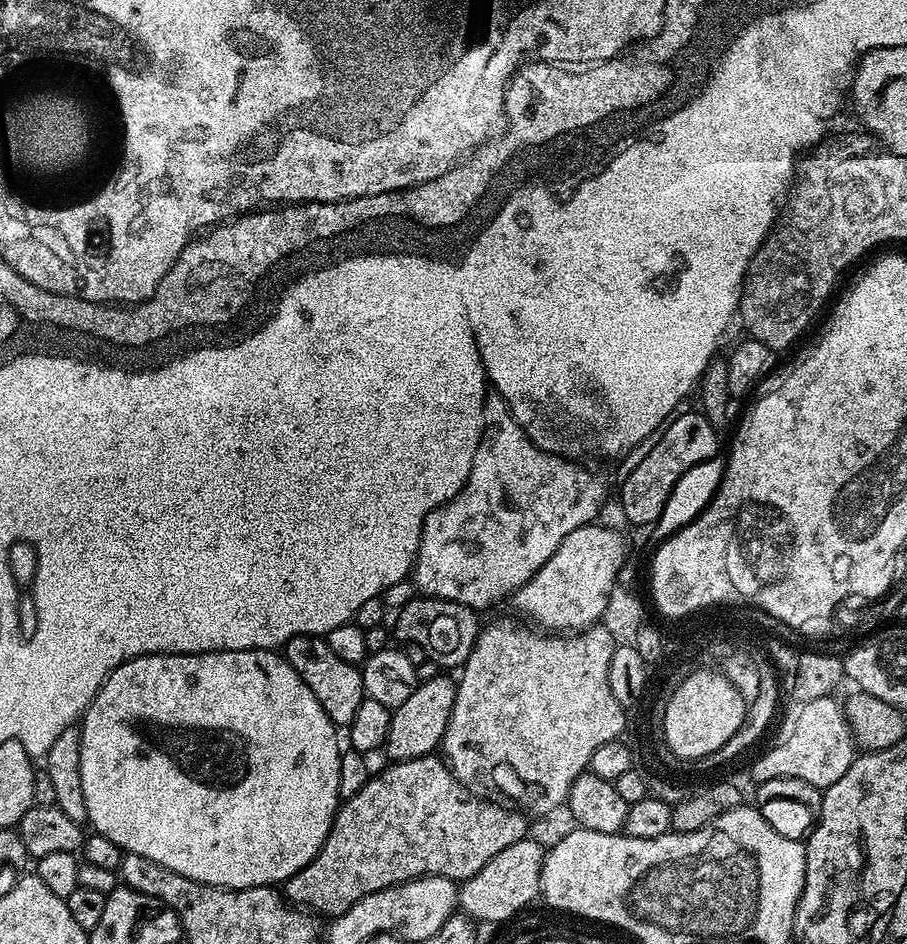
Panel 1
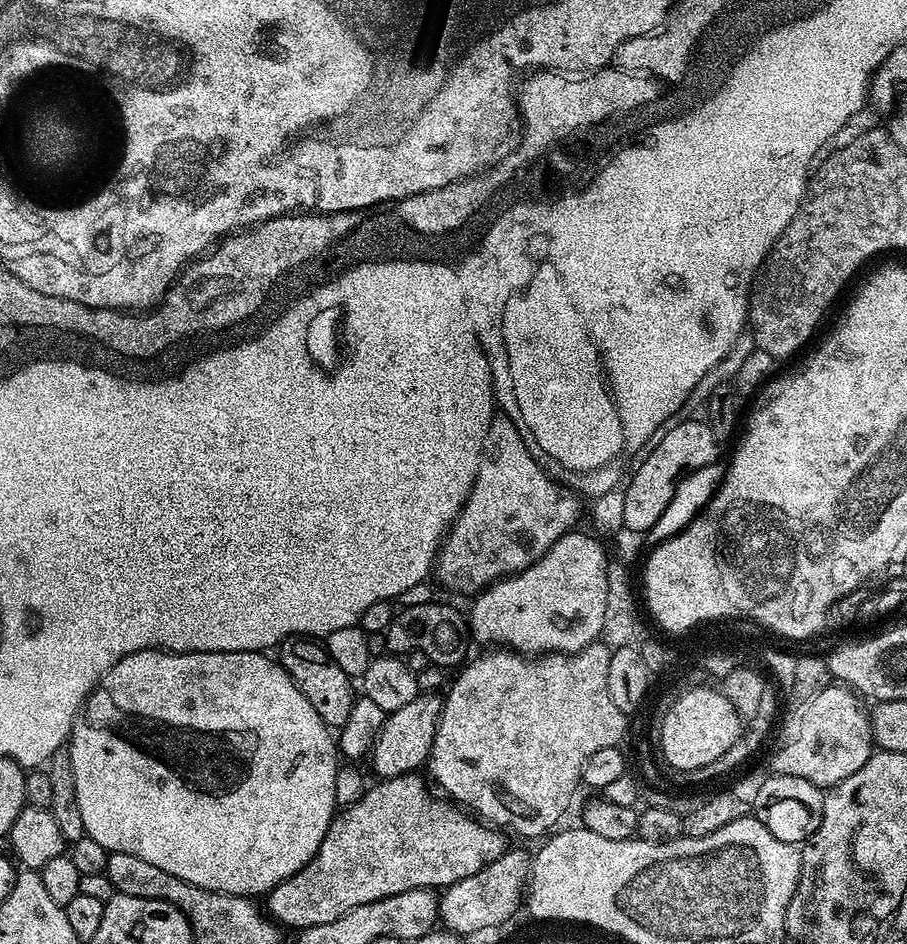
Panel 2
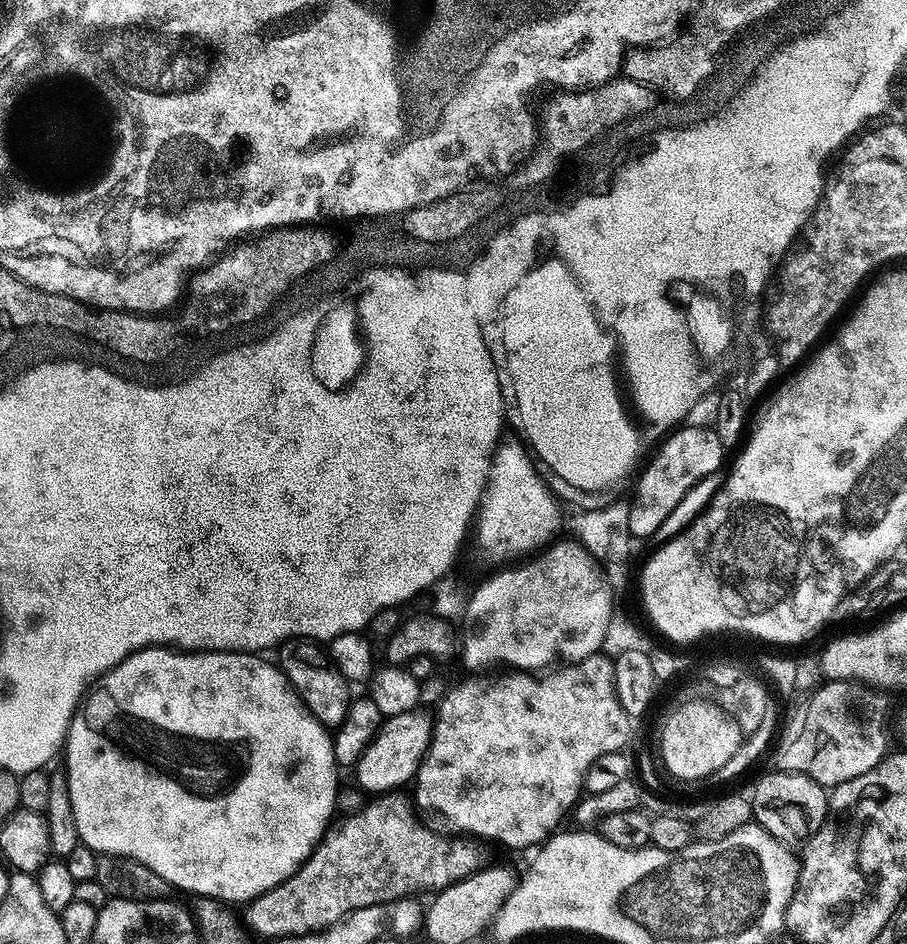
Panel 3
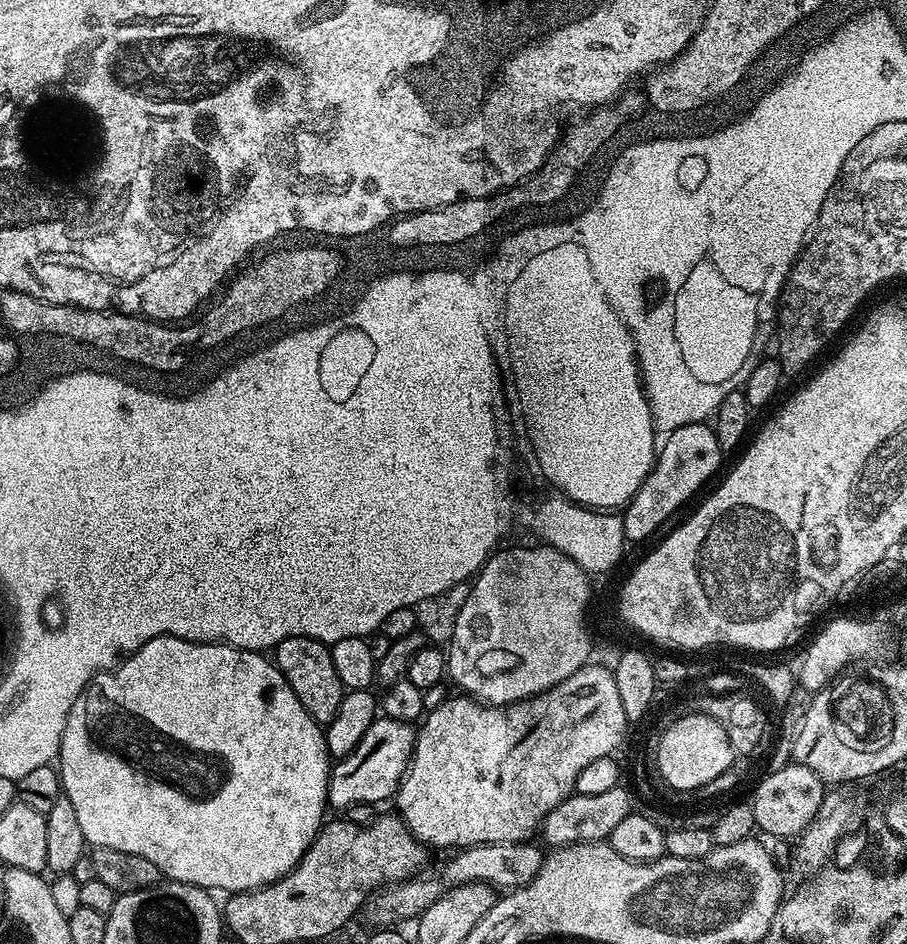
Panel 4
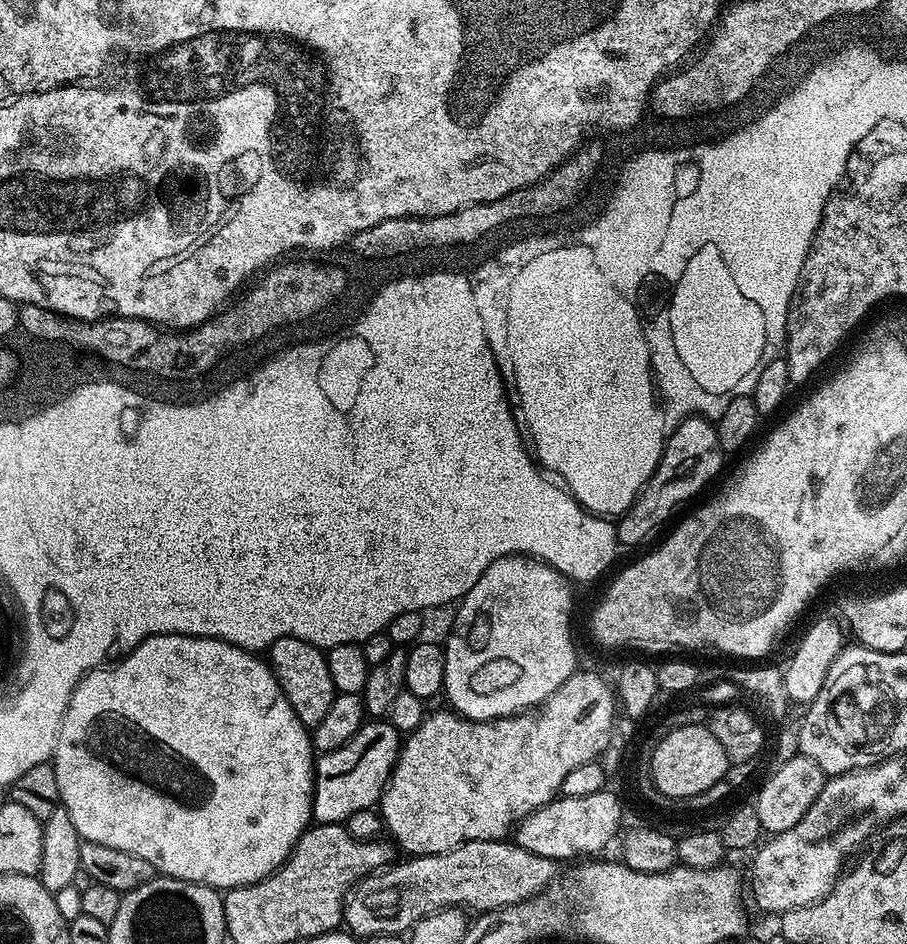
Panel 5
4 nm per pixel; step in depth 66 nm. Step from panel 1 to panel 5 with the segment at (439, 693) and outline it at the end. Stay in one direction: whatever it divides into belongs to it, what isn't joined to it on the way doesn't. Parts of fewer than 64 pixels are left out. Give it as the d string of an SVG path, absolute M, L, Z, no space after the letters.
M376 718L365 722L358 734L346 742L346 746L338 746L338 750L319 753L315 757L316 785L312 795L312 818L318 824L344 824L350 814L358 814L358 810L373 807L379 801L384 787L400 757L402 734L389 724L387 719Z

